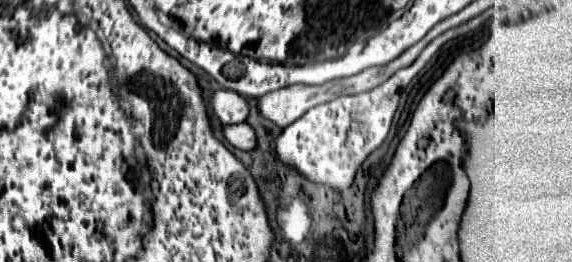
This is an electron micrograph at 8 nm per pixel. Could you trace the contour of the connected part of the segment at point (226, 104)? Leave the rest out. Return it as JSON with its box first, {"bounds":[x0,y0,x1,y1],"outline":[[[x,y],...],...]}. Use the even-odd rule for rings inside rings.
{"bounds":[213,90,249,124],"outline":[[[217,90],[213,94],[213,112],[223,124],[239,124],[249,116],[247,100],[233,90]]]}

